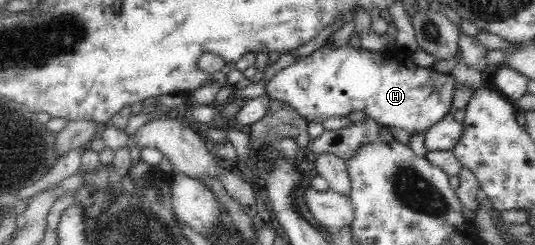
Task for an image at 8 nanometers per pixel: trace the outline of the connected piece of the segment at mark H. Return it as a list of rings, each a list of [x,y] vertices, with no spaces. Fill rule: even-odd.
[[[316,49],[311,55],[301,57],[296,63],[283,68],[276,73],[270,82],[265,85],[265,94],[270,101],[276,100],[288,104],[296,113],[309,123],[323,123],[329,117],[346,117],[354,111],[363,111],[368,118],[385,127],[399,127],[406,130],[410,137],[425,133],[435,123],[441,122],[449,115],[453,106],[456,80],[452,74],[441,74],[435,71],[426,71],[426,79],[418,79],[418,66],[412,63],[412,71],[406,69],[404,63],[396,61],[394,57],[384,59],[380,53],[372,51],[336,51],[336,49]]]

